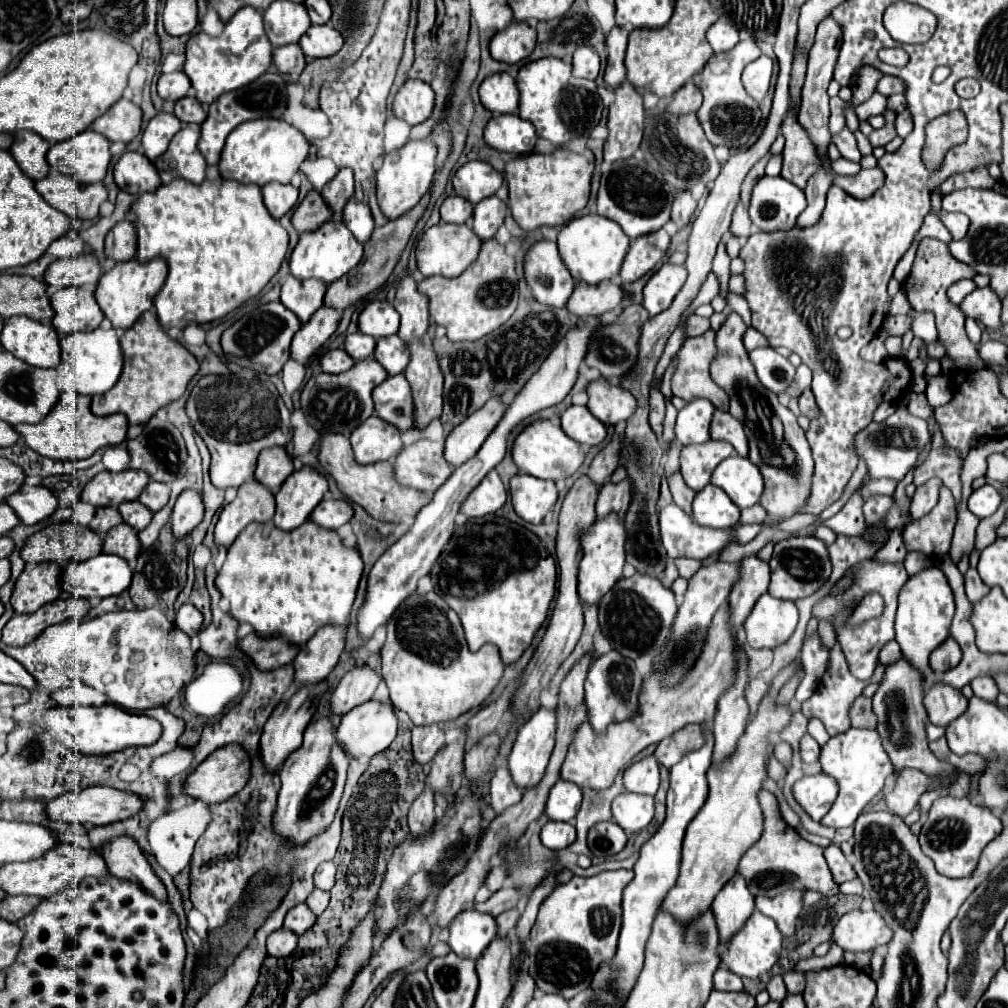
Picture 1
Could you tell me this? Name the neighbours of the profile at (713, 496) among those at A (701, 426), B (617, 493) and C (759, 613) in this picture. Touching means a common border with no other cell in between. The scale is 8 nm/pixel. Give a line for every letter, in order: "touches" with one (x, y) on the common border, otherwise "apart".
A: apart
B: apart
C: apart

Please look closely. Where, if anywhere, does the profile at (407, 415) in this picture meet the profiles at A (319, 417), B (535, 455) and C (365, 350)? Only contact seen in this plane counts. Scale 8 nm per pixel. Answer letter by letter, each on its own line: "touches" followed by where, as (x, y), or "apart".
A: touches (373, 390)
B: apart
C: apart

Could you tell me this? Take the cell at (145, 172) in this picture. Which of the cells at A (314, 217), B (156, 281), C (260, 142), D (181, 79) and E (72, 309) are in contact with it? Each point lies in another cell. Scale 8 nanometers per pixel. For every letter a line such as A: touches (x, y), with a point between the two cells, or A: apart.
A: apart
B: apart
C: apart
D: apart
E: apart

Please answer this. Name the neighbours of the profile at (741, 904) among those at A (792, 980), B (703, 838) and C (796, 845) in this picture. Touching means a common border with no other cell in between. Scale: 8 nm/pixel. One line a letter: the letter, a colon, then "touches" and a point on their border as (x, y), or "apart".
A: apart
B: touches (720, 889)
C: touches (746, 884)

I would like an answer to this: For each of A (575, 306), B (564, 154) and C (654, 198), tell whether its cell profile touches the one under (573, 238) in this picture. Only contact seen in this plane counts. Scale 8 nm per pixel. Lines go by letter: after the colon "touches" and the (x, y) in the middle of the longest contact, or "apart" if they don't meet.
A: touches (596, 283)
B: touches (569, 220)
C: touches (616, 222)

